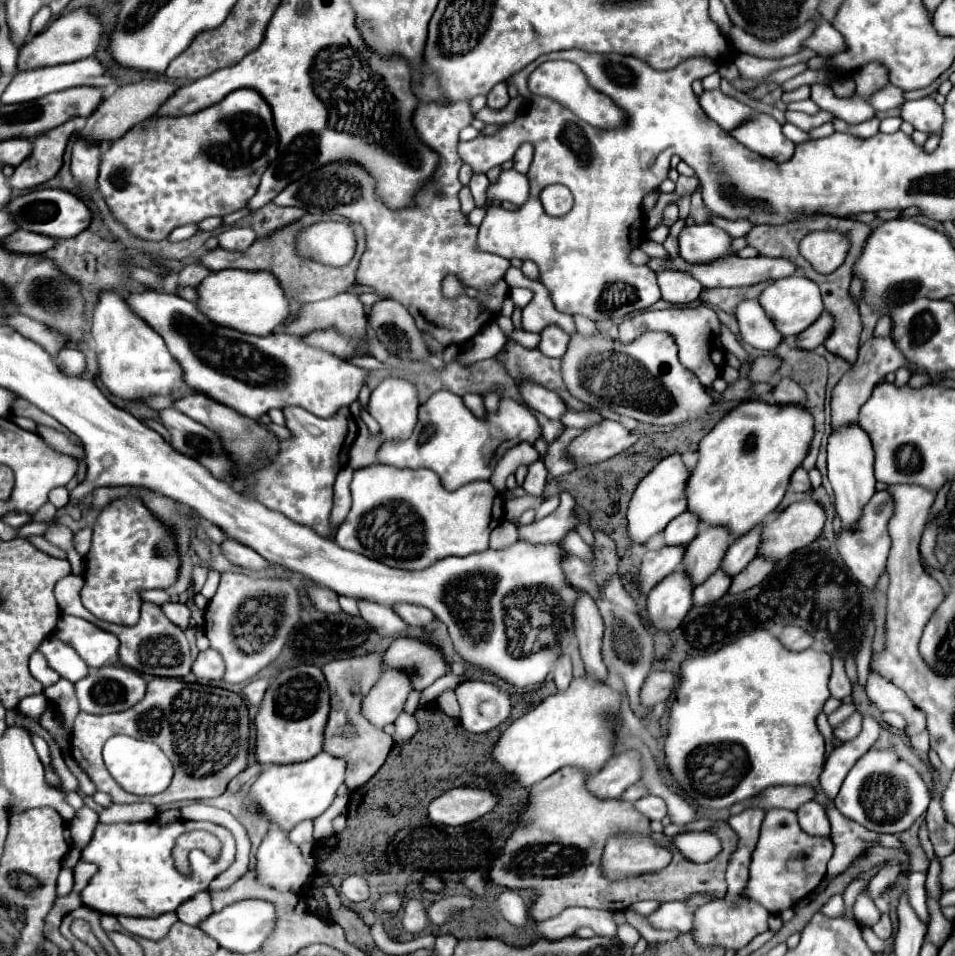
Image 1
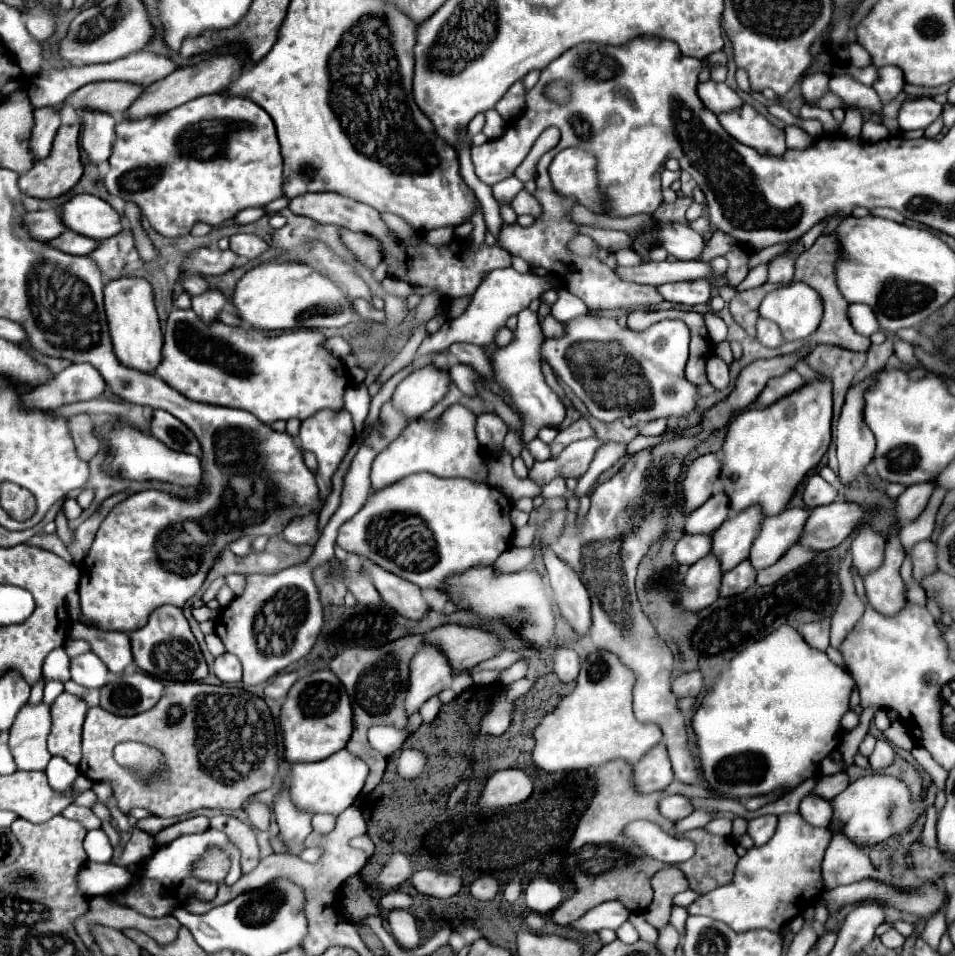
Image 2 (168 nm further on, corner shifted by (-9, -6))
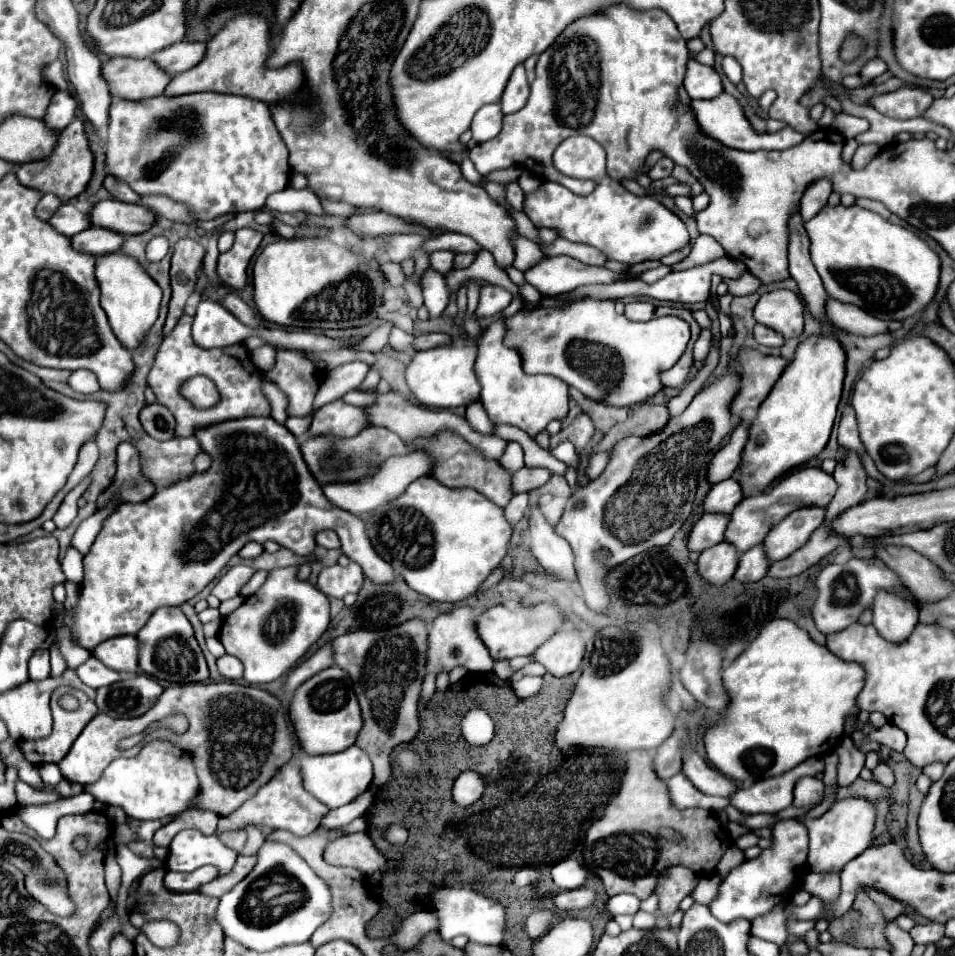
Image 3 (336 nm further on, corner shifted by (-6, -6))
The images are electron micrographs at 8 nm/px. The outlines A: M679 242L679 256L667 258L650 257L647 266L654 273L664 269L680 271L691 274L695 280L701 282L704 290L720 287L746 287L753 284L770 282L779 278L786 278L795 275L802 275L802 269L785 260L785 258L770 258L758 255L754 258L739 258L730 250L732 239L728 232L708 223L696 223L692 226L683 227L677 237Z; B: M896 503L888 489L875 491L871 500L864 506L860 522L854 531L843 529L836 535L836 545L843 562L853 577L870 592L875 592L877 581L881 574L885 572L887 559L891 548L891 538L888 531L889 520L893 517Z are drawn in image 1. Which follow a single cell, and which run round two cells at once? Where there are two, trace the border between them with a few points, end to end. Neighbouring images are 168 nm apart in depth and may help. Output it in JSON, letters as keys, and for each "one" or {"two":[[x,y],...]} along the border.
{"A":{"two":[[732,254],[718,257],[708,262],[689,262],[679,256]]},"B":"one"}

